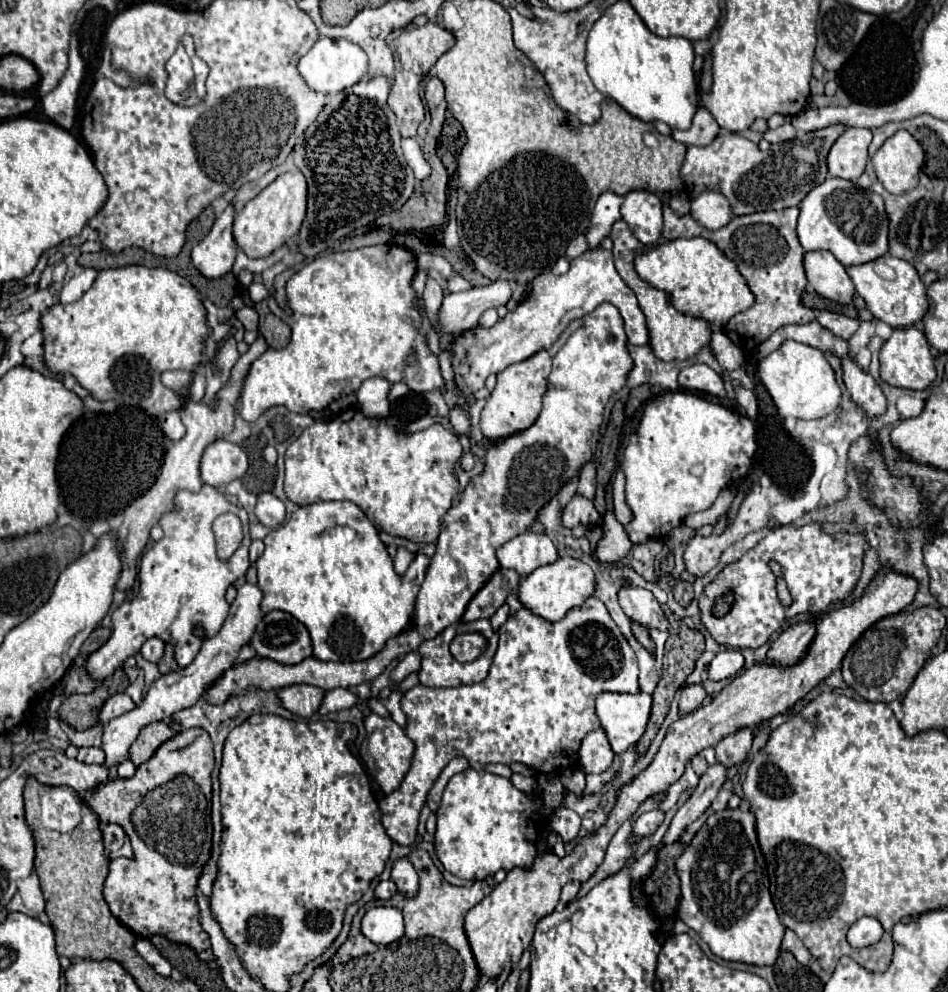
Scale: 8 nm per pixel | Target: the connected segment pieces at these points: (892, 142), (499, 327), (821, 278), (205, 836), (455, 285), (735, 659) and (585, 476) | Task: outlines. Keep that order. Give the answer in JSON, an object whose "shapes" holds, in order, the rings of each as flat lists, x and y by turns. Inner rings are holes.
{"shapes":[[[898,130,872,156,872,166,878,180,892,194,904,194,912,190,918,184,922,164,924,152,918,140,906,130]],[[610,250,584,252,582,256,570,262,570,270,566,274,562,276,542,274,534,278,532,288,534,292,528,294,528,298,524,298,514,312,508,312,506,318,498,320,494,328,476,326,472,330,466,330,458,338,452,364,454,364,456,382,460,384,464,396,484,388,484,382,490,374,500,374,510,364,530,358,540,348,550,348,550,344,560,336,560,332,570,320,586,316,602,302,612,302,620,310,630,344,644,346,650,340,646,318,638,306,638,300,632,288,628,288,624,280,620,278,620,274,616,272,614,256],[458,354,462,354,460,360,458,360]],[[816,250,804,254,806,278,814,290,838,304,850,304,856,296,854,282,850,280,846,268,836,260,832,252]],[[190,728,162,744,146,764,138,766,132,778,100,784,86,802,102,824,120,824,132,840,136,862,110,864,104,882,104,900,112,914,136,936,160,934,172,942,188,944,204,962,212,962,212,952,210,938,198,920,194,890,212,846,208,812,212,768,214,754,208,732]],[[454,274,454,278,448,280,448,292,462,292,462,290,470,290,470,282,466,282,460,274]],[[724,650,714,656,714,660,708,666,708,678,710,680,726,680,736,676,744,668,744,656,738,650]],[[586,464,580,472,580,484,578,484,578,494,588,498,588,500,594,500,594,492,596,492,596,468,594,464]]]}

